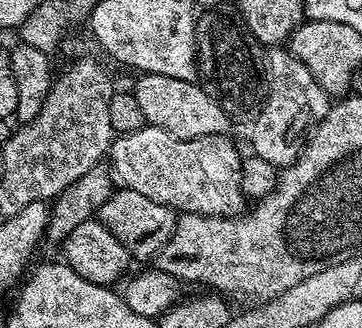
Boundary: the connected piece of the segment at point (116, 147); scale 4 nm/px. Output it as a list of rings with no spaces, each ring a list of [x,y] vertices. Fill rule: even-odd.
[[[144,125],[136,132],[120,134],[113,139],[109,148],[108,162],[117,181],[119,178],[122,181],[119,183],[125,189],[140,192],[140,196],[148,196],[148,200],[156,200],[175,212],[234,216],[243,209],[244,195],[239,186],[239,170],[243,159],[238,156],[237,148],[228,139],[229,137],[221,135],[177,138],[155,126]]]

